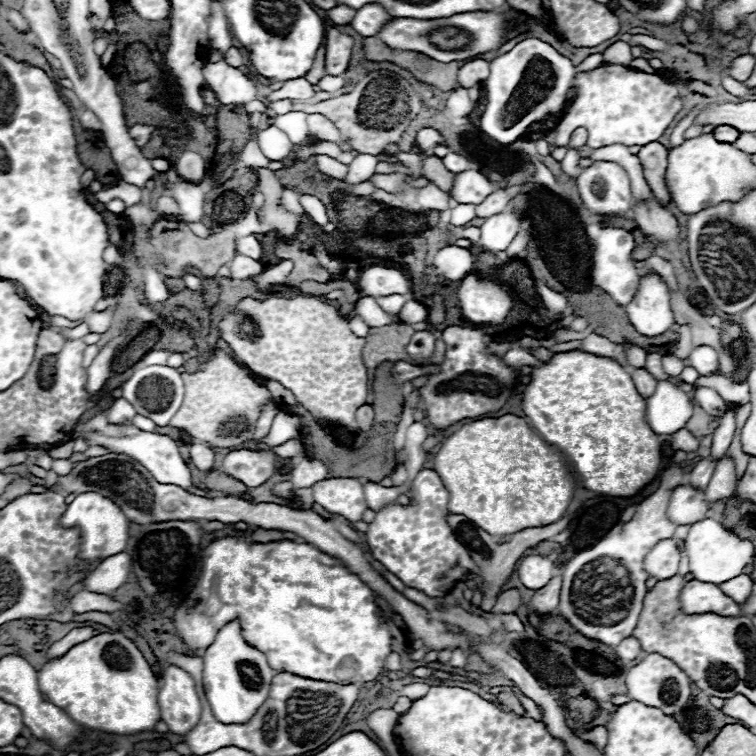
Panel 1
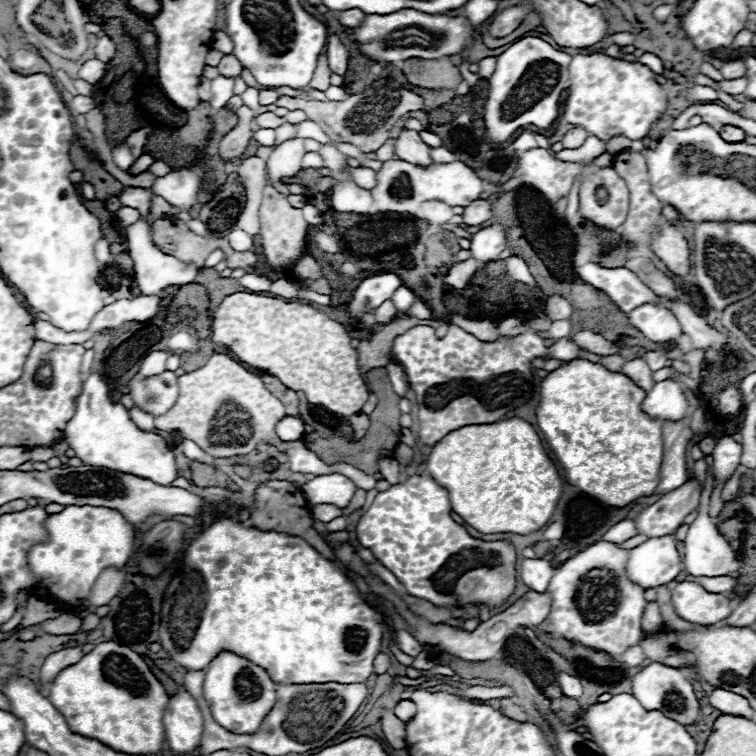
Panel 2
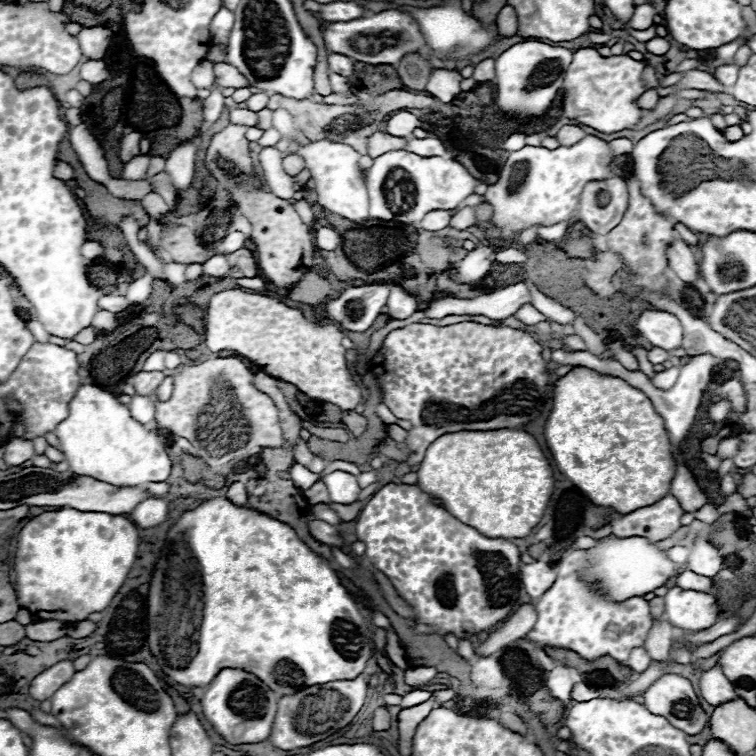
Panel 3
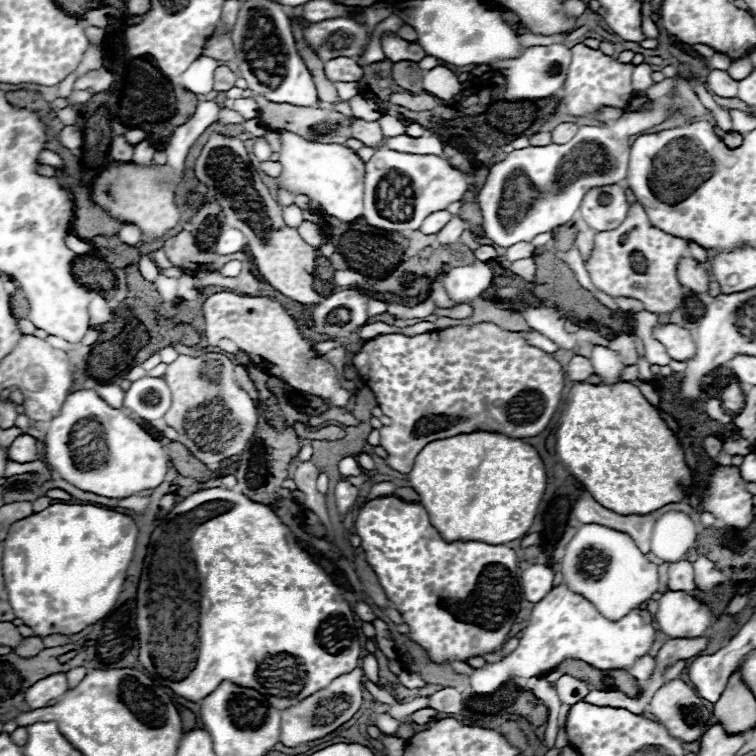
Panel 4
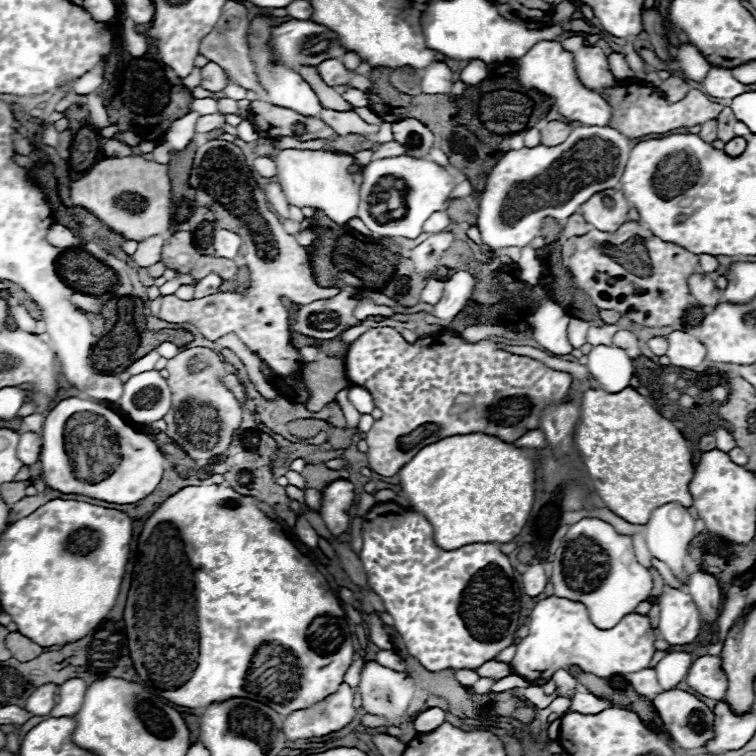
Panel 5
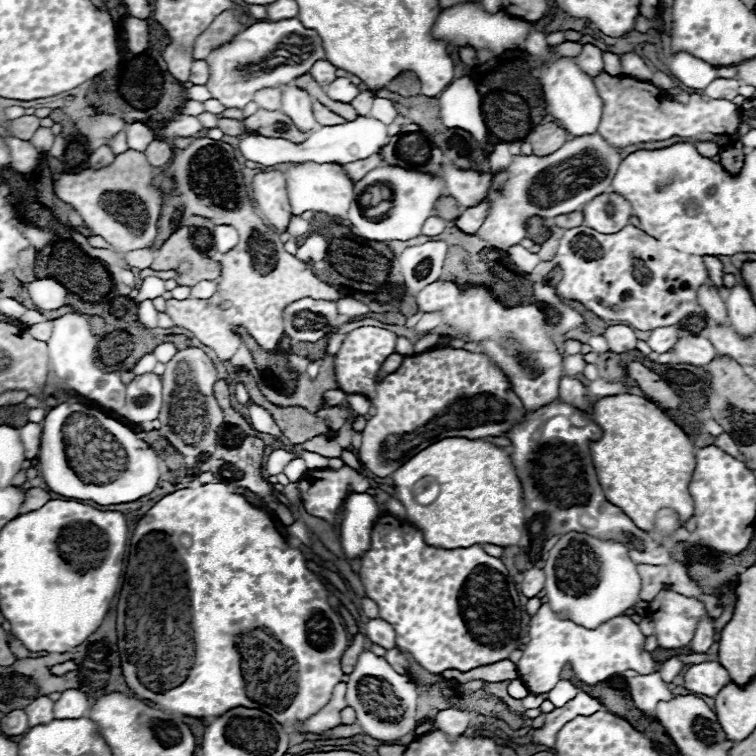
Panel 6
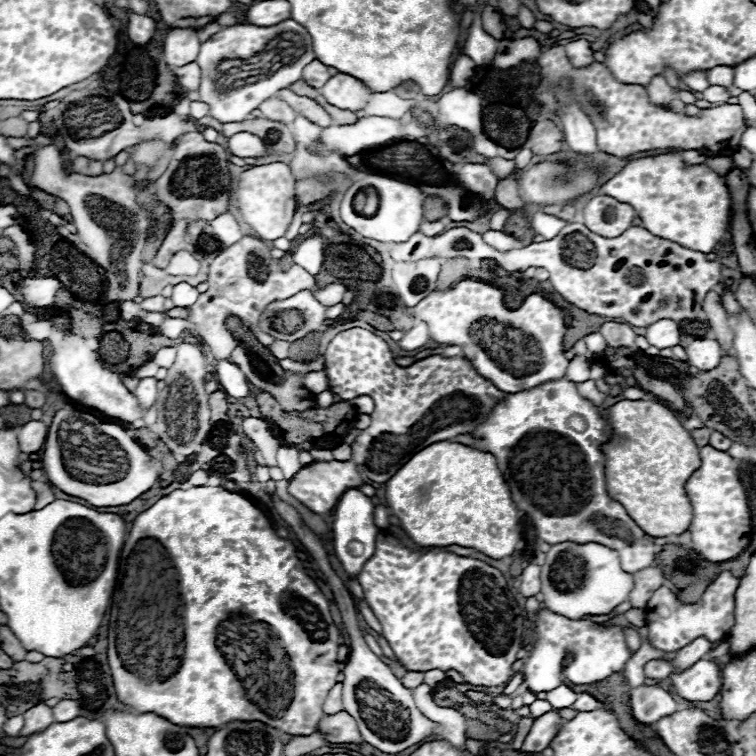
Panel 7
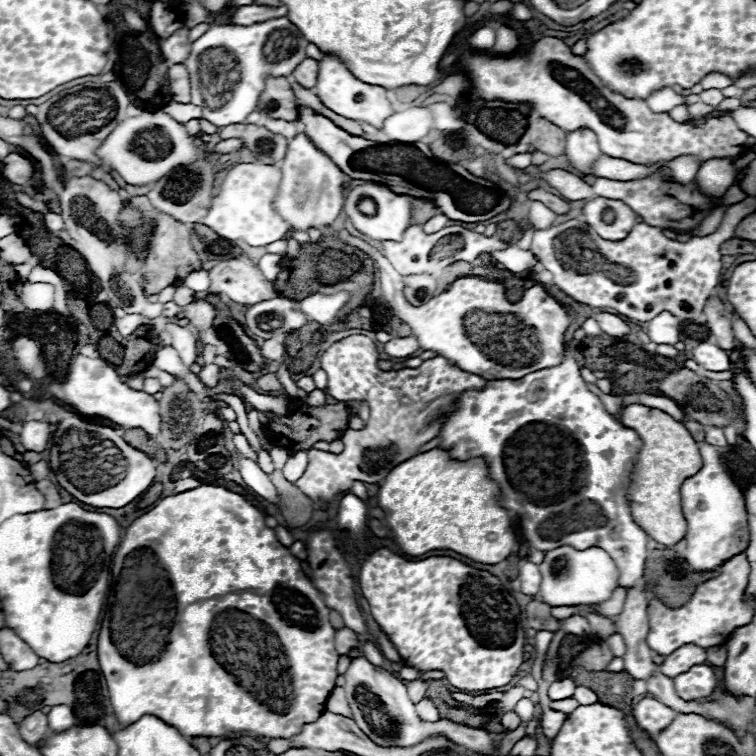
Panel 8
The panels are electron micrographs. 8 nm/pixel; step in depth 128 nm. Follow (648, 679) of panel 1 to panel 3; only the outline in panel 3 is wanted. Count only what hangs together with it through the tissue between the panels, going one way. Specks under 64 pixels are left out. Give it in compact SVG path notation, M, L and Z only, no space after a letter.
M678 674L660 676L644 692L644 706L652 714L664 716L674 728L690 736L702 732L708 722L690 680Z

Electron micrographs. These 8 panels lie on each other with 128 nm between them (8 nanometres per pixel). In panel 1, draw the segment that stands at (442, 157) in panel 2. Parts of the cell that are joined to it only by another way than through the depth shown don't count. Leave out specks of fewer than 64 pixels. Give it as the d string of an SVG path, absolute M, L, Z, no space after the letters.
M450 152L450 154L446 154L444 158L442 158L442 162L444 162L444 166L450 170L450 172L464 172L464 170L470 170L474 164L470 162L470 160L466 160L464 156L460 156L460 154L454 154L454 152Z

